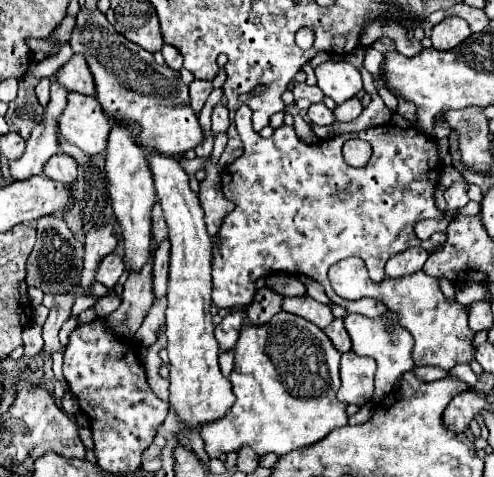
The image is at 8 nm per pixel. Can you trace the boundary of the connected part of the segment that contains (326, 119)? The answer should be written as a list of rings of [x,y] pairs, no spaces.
[[[322,102],[312,104],[312,106],[308,108],[308,118],[310,118],[314,124],[318,124],[318,126],[328,126],[328,124],[334,122],[332,110],[328,110]]]

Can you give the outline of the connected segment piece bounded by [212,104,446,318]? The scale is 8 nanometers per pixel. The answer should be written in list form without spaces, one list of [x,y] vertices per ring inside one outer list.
[[[244,104],[236,112],[236,128],[244,142],[244,154],[232,162],[232,168],[224,168],[222,172],[222,192],[228,200],[236,204],[232,212],[224,216],[220,236],[220,250],[214,248],[212,258],[212,280],[214,292],[212,300],[220,308],[232,306],[246,306],[256,290],[256,280],[260,276],[270,276],[278,272],[294,274],[294,276],[310,276],[320,282],[328,294],[328,298],[346,308],[346,312],[356,312],[362,316],[380,316],[386,312],[384,304],[378,304],[372,298],[360,300],[344,300],[338,298],[328,280],[328,268],[342,258],[358,256],[366,262],[370,278],[380,282],[384,278],[386,262],[412,246],[422,246],[424,250],[432,250],[436,244],[446,242],[446,234],[432,234],[430,240],[422,242],[414,234],[414,224],[424,218],[442,220],[444,212],[440,212],[434,204],[434,188],[440,178],[438,158],[436,158],[436,142],[428,140],[416,128],[398,128],[394,124],[382,124],[368,128],[364,132],[354,134],[356,138],[366,140],[372,146],[372,158],[364,168],[352,168],[342,160],[342,146],[350,140],[350,134],[334,136],[326,142],[318,144],[304,144],[298,140],[292,126],[282,124],[274,134],[264,140],[254,128],[250,126],[250,108]]]

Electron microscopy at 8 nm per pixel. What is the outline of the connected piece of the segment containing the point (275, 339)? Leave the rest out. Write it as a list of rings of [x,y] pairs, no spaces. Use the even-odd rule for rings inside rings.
[[[278,312],[268,324],[244,324],[240,328],[238,344],[234,350],[236,354],[230,382],[234,386],[236,402],[220,420],[200,426],[200,436],[206,444],[206,452],[210,458],[218,458],[228,452],[238,452],[238,448],[246,444],[260,456],[268,452],[286,454],[296,448],[314,444],[328,436],[334,428],[348,424],[346,404],[336,400],[336,390],[340,388],[340,352],[318,326],[290,312]]]

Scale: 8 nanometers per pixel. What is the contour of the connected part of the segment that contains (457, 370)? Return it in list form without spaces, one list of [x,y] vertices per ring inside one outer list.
[[[457,364],[449,371],[449,375],[464,381],[470,387],[474,387],[478,381],[477,376],[467,364]]]

